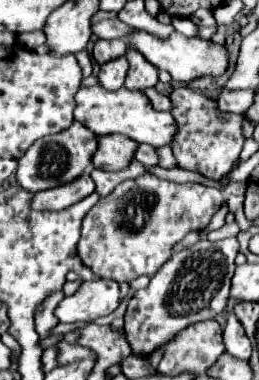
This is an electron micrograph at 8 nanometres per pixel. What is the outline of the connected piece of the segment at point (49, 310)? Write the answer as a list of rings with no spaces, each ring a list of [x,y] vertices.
[[[54,292],[54,296],[50,296],[50,300],[46,300],[46,304],[42,304],[42,308],[38,308],[38,316],[36,316],[36,332],[40,336],[40,340],[48,338],[50,332],[54,330],[54,326],[58,324],[58,318],[54,316],[56,306],[60,304],[60,300],[64,298],[62,292]]]

